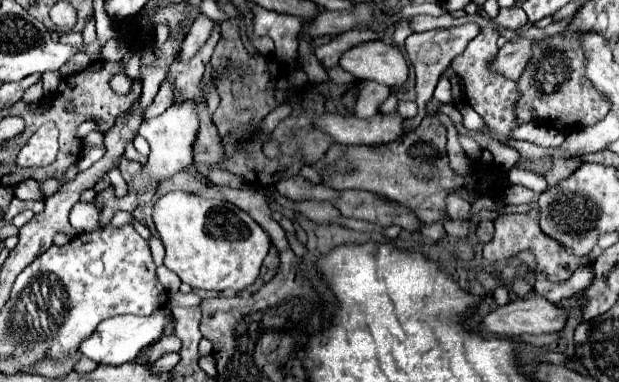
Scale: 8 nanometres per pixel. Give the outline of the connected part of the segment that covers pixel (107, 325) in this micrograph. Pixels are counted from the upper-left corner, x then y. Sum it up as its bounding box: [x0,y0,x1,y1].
[80,306,174,366]

